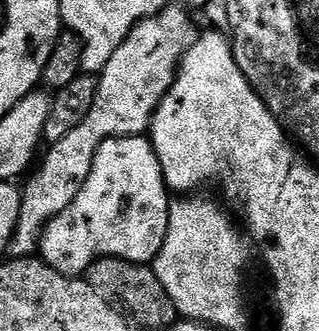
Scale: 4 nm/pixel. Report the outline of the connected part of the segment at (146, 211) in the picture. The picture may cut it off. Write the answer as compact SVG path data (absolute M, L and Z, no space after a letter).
M146 135L142 136L114 136L111 140L101 142L101 146L96 150L93 158L93 170L89 174L89 178L85 178L85 186L81 186L81 194L77 194L77 198L73 198L73 202L69 202L69 206L65 206L65 210L61 210L61 214L57 214L55 218L50 220L45 226L43 237L39 240L38 255L46 262L50 268L57 270L66 276L76 278L82 277L87 271L87 267L94 262L106 256L113 258L121 258L129 262L137 262L138 264L150 265L161 250L161 246L165 246L165 234L169 230L169 210L172 206L172 201L169 197L169 189L163 171L161 170L161 162L157 162L157 154L153 150L150 139Z

